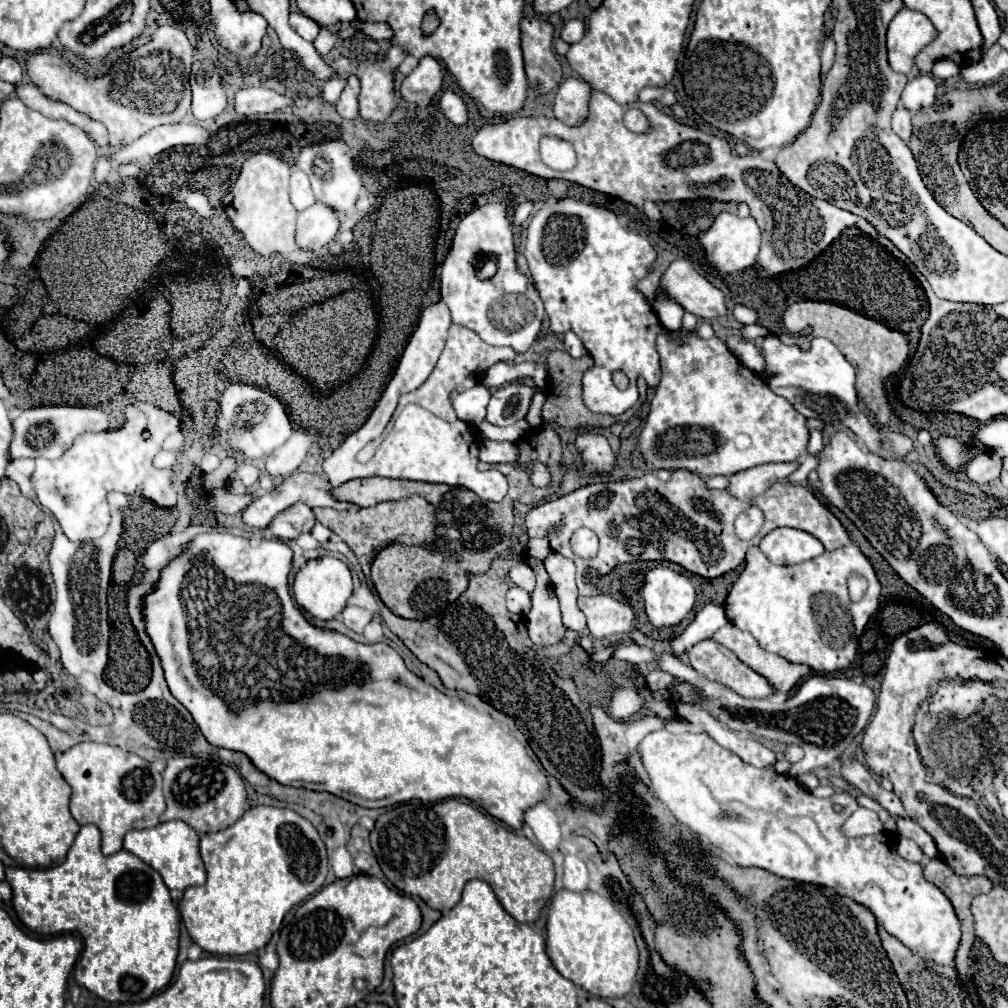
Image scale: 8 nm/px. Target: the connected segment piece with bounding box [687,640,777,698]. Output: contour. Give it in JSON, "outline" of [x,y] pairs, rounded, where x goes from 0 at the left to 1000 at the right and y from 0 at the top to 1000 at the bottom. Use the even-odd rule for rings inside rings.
{"outline":[[[695,635],[684,647],[684,659],[703,675],[711,675],[723,681],[737,692],[763,692],[771,685],[759,671],[747,667],[725,645],[709,635]]]}

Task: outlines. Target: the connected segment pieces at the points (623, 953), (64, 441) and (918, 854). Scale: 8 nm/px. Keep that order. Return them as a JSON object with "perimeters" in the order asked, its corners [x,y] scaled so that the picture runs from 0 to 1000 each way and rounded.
{"perimeters":[[[[555,883],[547,895],[543,911],[543,946],[557,968],[576,978],[592,990],[618,990],[628,982],[632,960],[634,960],[634,942],[626,919],[614,907],[604,891],[598,891],[590,885],[564,885]]],[[[37,403],[25,407],[19,415],[13,417],[15,433],[11,438],[11,454],[57,454],[63,452],[76,433],[84,429],[104,429],[108,427],[106,411],[98,405],[80,405],[80,403]]],[[[894,831],[892,833],[892,847],[902,853],[902,855],[910,855],[910,857],[916,857],[918,855],[918,847],[914,845],[914,841],[910,841],[910,837],[906,837],[906,833],[902,831]]]]}

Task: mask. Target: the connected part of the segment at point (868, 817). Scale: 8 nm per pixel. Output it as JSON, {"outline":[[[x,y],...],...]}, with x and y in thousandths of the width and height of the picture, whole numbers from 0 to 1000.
{"outline":[[[850,802],[834,819],[834,825],[838,829],[860,829],[860,827],[870,827],[876,825],[876,817],[872,810],[866,804],[860,802]]]}

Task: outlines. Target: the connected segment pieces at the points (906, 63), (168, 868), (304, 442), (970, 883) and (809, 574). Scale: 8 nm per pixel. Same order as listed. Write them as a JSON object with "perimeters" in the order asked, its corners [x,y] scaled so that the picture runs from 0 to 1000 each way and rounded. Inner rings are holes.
{"perimeters":[[[[894,8],[880,30],[880,54],[884,67],[888,71],[902,73],[906,58],[926,40],[926,36],[928,28],[917,14]]],[[[180,813],[162,815],[146,823],[128,823],[124,827],[122,841],[156,863],[168,883],[184,883],[188,879],[203,877],[203,859],[197,849],[197,829]]],[[[291,425],[291,431],[287,437],[265,452],[265,458],[263,458],[265,468],[269,472],[279,472],[279,474],[289,472],[297,464],[297,460],[303,456],[309,440],[311,440],[309,431],[305,431],[301,426]]],[[[932,851],[918,857],[916,869],[918,869],[922,875],[926,875],[926,877],[941,891],[941,895],[945,897],[945,901],[947,901],[947,905],[949,905],[949,911],[953,913],[953,937],[951,937],[949,952],[947,952],[945,958],[947,958],[951,970],[953,970],[953,972],[959,972],[959,970],[963,968],[963,966],[961,966],[961,960],[963,960],[963,938],[965,938],[965,935],[967,935],[965,909],[963,909],[961,899],[963,899],[963,893],[965,893],[969,887],[983,883],[983,875],[981,875],[977,869],[951,869],[951,867],[947,867],[947,865],[941,861],[941,857],[938,857],[938,855],[932,853]]],[[[848,540],[830,544],[828,548],[820,548],[820,554],[816,554],[814,550],[803,558],[795,558],[789,562],[769,562],[751,542],[743,542],[739,550],[739,563],[719,595],[719,609],[733,625],[745,627],[757,645],[779,651],[783,657],[801,659],[809,667],[830,667],[840,663],[848,655],[852,631],[856,629],[858,619],[872,601],[872,589],[874,579],[868,571],[868,565]],[[846,569],[856,571],[862,579],[858,591],[852,597],[846,597],[840,585],[840,575]]]]}

